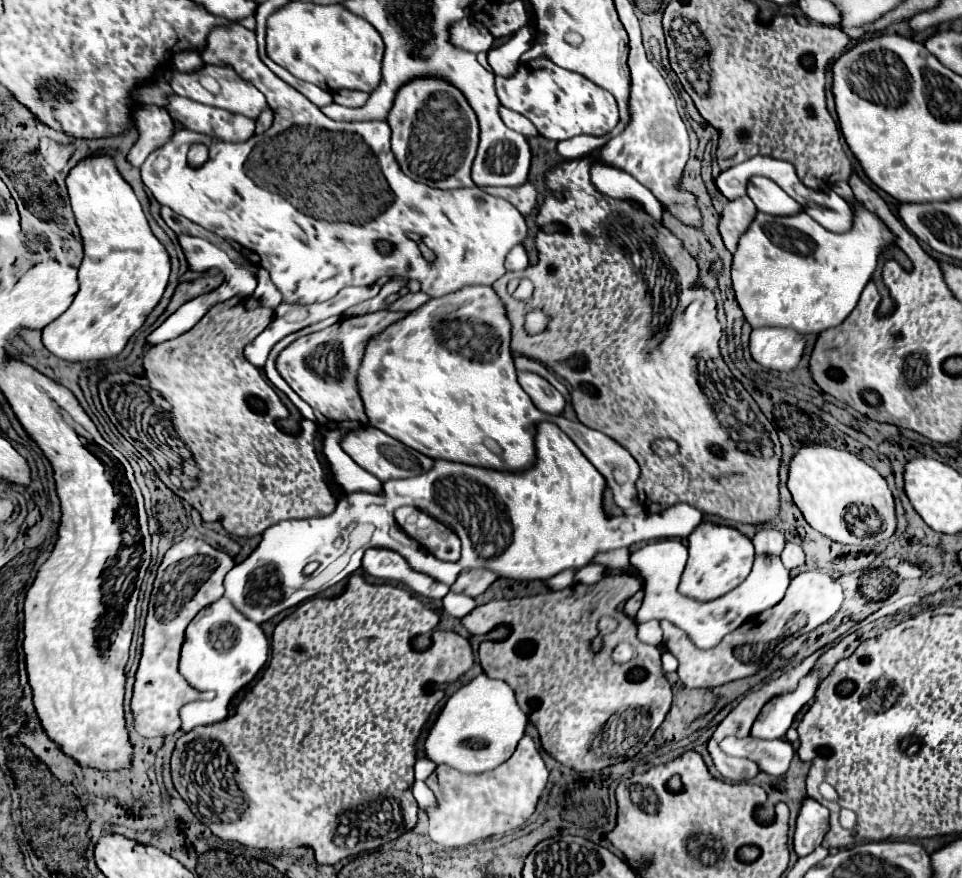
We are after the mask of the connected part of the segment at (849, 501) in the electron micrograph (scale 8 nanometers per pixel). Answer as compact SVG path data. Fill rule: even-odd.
M807 446L797 450L789 466L787 486L809 526L839 544L875 546L895 534L895 498L885 478L851 452L829 446Z

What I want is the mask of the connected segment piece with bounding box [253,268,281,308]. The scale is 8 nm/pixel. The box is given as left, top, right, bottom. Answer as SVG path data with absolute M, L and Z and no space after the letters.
M259 268L259 272L257 272L257 282L259 282L259 284L257 284L255 292L253 292L255 300L259 300L259 304L263 304L263 306L267 306L267 308L275 308L275 306L281 302L281 292L275 292L275 286L271 284L267 270Z

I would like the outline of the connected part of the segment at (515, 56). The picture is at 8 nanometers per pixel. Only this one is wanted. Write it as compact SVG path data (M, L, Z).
M525 26L503 46L491 48L487 54L489 66L497 76L511 76L519 68L519 56L535 41L536 30Z

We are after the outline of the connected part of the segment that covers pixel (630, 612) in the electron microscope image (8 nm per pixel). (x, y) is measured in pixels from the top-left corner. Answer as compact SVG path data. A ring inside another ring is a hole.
M641 589L633 597L631 597L624 605L623 608L624 613L633 620L636 619L636 615L639 608L641 607L643 597L644 597L644 591L643 589ZM637 594L639 594L639 596L637 596ZM635 596L637 596L637 600L635 600Z

